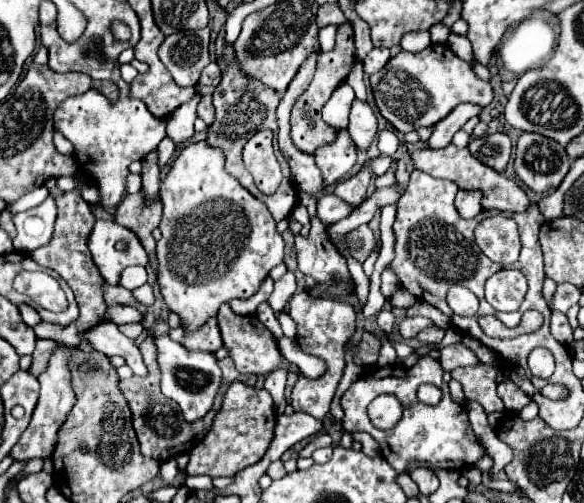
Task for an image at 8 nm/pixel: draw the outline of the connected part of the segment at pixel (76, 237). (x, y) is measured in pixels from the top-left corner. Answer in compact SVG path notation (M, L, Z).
M76 189L70 193L58 195L56 205L58 205L58 219L56 219L54 237L48 245L32 251L32 259L36 263L40 263L42 267L54 269L70 285L70 289L76 295L78 307L80 307L80 319L70 323L68 327L42 321L38 325L34 325L34 333L44 339L60 339L60 341L68 343L70 347L78 347L82 343L82 335L86 331L90 331L92 327L96 327L104 319L104 313L106 313L106 303L102 299L102 289L100 289L104 279L98 273L92 257L90 257L90 251L88 251L88 235L92 233L96 217L92 215L90 205L80 197L80 193Z

